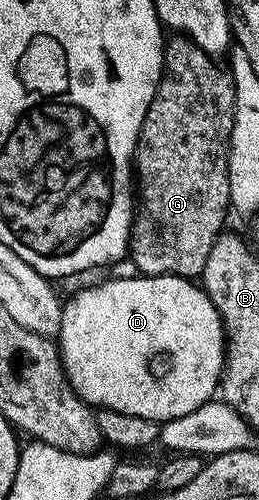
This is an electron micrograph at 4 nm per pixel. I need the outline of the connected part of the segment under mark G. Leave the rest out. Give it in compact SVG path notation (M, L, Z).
M182 35L163 46L163 74L135 144L137 204L129 261L145 277L198 278L229 214L227 152L231 146L235 82L212 54Z

